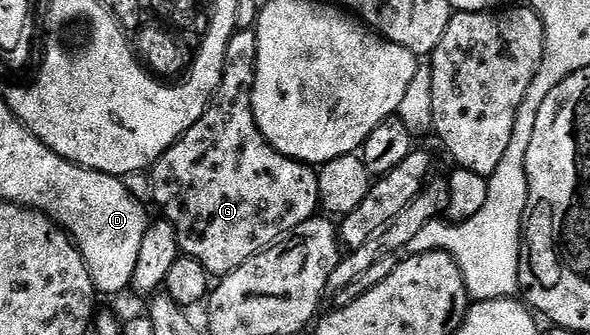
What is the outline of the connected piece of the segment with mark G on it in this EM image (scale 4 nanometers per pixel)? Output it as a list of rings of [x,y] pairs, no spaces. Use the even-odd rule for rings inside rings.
[[[235,30],[232,38],[228,41],[228,49],[226,50],[226,68],[222,74],[220,85],[216,89],[214,98],[210,100],[210,106],[207,107],[205,113],[200,117],[200,121],[196,121],[196,125],[192,125],[192,129],[188,129],[162,156],[154,162],[152,174],[154,174],[154,199],[162,206],[161,214],[168,222],[174,226],[174,231],[178,234],[178,246],[181,254],[188,259],[200,261],[200,265],[204,265],[204,269],[211,277],[221,277],[232,273],[236,269],[240,269],[240,265],[244,265],[253,255],[258,255],[267,247],[274,246],[275,243],[286,238],[290,232],[294,231],[300,225],[304,225],[304,221],[315,218],[316,212],[319,210],[318,205],[318,172],[311,164],[301,163],[292,157],[288,157],[284,153],[280,153],[275,149],[264,137],[264,133],[260,133],[260,129],[254,120],[254,106],[250,104],[252,101],[254,78],[256,77],[256,69],[258,68],[258,33],[257,30],[242,31]]]

